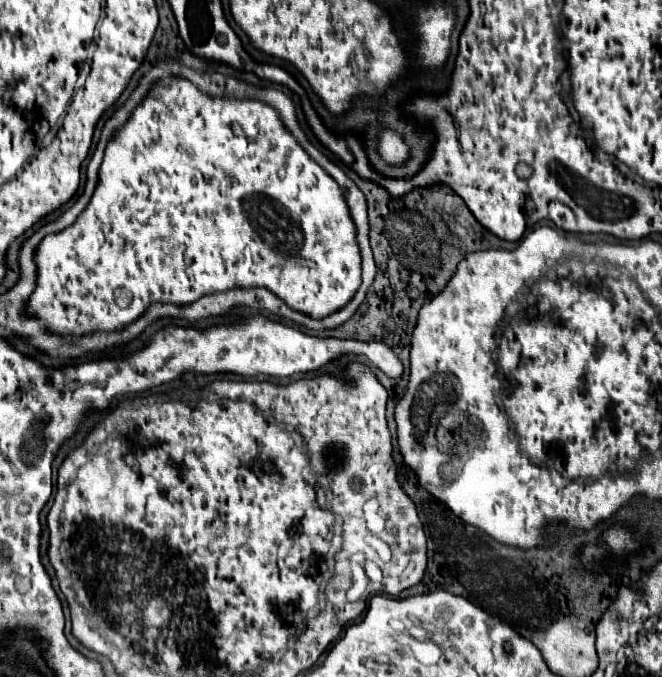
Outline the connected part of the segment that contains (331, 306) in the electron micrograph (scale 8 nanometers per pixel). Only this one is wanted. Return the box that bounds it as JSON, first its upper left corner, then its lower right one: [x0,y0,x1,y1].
[23,76,361,338]

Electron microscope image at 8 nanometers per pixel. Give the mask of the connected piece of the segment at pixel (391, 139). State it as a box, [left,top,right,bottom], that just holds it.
[379,130,409,164]

